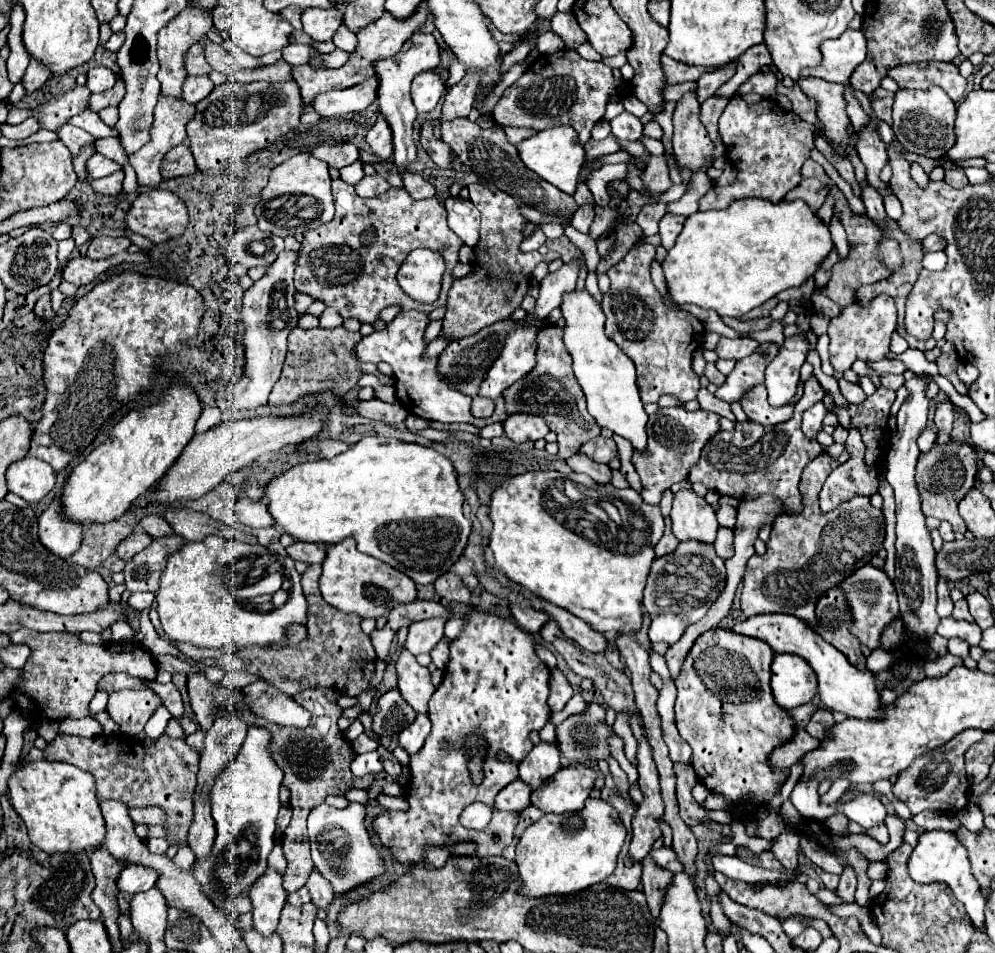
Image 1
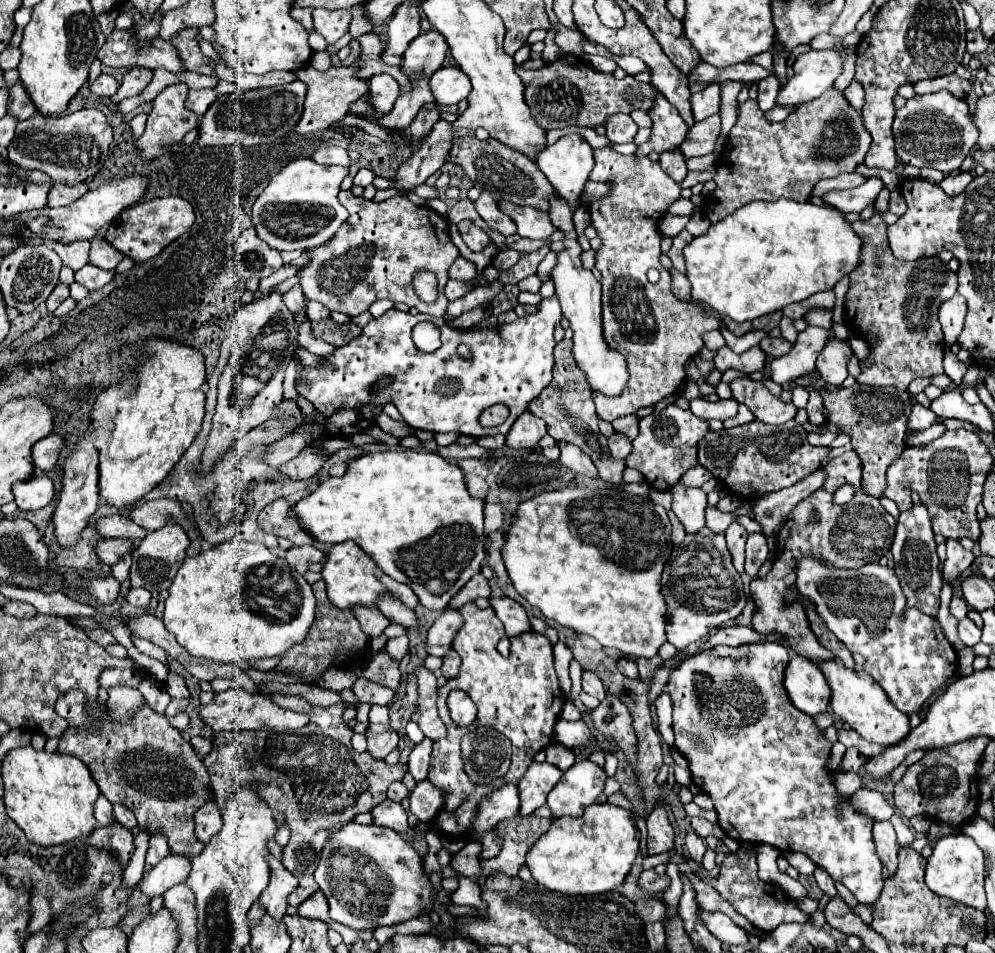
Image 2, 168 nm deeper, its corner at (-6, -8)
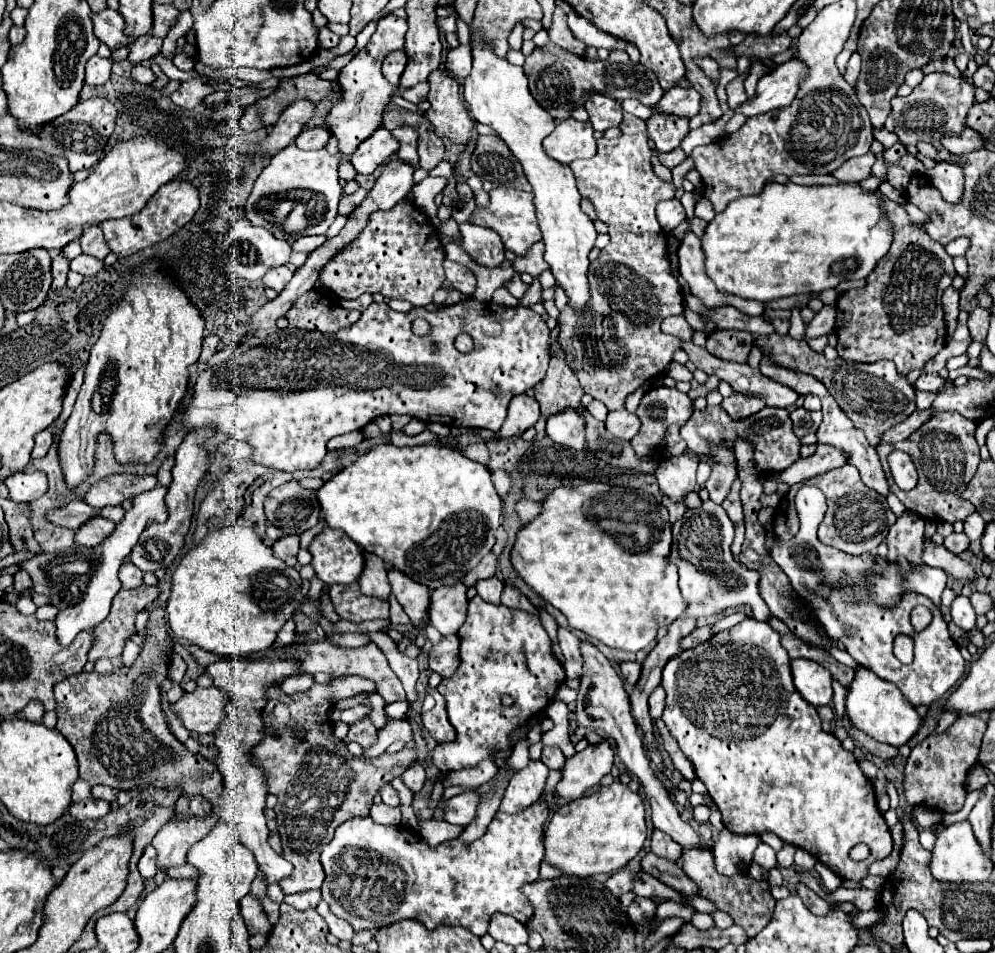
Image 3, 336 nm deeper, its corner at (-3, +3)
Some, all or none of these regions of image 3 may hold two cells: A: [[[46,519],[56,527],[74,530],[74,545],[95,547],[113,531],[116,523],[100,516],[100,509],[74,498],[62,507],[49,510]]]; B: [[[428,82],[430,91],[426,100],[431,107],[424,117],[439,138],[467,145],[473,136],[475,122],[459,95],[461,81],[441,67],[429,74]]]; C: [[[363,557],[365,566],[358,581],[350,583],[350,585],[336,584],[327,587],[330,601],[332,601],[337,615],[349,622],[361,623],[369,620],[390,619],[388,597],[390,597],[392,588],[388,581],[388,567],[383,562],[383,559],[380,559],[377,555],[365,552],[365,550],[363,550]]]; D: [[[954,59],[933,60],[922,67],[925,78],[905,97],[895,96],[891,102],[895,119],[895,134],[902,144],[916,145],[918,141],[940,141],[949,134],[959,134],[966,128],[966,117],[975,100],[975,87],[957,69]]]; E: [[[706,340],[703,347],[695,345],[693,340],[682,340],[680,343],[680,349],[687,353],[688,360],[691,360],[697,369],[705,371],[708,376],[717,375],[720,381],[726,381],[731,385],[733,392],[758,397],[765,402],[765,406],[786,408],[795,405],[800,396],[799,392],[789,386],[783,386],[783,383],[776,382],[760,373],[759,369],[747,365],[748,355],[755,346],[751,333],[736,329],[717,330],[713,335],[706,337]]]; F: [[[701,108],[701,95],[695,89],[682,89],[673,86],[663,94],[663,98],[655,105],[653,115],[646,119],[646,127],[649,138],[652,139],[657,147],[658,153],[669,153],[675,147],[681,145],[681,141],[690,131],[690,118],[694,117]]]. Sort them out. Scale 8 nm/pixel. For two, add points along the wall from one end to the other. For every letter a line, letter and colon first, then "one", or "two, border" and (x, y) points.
A: two, border (99, 515), (96, 514), (88, 518), (74, 530)
B: one
C: two, border (358, 581), (359, 589), (364, 594), (387, 600)
D: two, border (925, 75), (928, 72), (943, 71), (953, 76), (961, 76)
E: two, border (703, 346), (716, 357), (734, 362), (745, 362)
F: two, border (654, 110), (662, 114), (675, 114), (689, 118)

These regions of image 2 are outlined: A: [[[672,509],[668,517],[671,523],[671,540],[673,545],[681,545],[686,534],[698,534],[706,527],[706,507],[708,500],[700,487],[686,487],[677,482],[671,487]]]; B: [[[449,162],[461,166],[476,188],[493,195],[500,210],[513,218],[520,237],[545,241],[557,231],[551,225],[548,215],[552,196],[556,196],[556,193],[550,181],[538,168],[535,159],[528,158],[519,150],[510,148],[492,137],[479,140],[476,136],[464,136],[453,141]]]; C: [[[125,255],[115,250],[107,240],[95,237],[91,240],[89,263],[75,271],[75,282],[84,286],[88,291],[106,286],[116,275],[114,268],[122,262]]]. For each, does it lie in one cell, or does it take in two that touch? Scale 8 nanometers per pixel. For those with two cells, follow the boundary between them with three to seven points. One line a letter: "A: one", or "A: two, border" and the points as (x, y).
A: two, border (672, 509), (671, 511), (681, 523), (686, 533)
B: two, border (498, 202), (502, 199), (509, 200), (517, 205), (531, 205), (547, 213)
C: two, border (89, 263), (103, 269), (113, 270)

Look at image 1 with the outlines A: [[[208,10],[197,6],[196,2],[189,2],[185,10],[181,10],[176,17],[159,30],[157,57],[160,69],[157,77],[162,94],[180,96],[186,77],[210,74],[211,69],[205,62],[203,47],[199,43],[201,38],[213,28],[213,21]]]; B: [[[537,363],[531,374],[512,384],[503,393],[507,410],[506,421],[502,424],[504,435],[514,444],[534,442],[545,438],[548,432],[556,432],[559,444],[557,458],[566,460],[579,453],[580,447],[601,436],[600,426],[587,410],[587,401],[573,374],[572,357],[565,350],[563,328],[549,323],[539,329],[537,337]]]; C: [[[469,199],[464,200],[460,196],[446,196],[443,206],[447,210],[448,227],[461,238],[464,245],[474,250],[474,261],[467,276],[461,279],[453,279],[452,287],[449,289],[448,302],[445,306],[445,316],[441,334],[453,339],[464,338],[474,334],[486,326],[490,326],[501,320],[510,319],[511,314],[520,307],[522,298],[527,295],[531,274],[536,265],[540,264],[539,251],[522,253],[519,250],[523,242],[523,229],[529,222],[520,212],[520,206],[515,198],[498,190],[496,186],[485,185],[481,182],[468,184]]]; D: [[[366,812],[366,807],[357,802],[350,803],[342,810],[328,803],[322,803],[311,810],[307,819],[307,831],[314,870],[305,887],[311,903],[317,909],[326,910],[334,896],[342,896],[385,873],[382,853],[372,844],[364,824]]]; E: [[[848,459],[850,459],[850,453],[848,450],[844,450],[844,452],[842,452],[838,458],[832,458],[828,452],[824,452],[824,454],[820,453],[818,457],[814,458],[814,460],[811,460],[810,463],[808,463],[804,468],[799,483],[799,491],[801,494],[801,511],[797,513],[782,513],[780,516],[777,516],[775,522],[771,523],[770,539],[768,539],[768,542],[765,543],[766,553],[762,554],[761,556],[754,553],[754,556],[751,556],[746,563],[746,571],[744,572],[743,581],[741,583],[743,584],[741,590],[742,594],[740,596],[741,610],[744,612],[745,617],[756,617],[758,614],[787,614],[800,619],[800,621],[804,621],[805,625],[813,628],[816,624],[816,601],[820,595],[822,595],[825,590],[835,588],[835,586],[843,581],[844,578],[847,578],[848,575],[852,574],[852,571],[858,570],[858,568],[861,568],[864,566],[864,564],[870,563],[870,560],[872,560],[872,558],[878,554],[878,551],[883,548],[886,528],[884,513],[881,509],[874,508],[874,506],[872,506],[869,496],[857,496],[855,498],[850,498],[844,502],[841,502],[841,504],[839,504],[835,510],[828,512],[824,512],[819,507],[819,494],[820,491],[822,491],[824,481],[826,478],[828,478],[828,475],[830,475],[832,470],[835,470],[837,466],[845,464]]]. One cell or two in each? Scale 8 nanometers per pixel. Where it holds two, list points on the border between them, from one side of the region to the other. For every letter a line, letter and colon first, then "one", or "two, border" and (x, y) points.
A: two, border (198, 42), (194, 42), (183, 55), (182, 63), (188, 75)
B: two, border (509, 415), (516, 412), (535, 413), (545, 421), (550, 430)
C: two, border (468, 199), (475, 205), (480, 215), (478, 239), (473, 249)
D: two, border (314, 870), (331, 886), (334, 895)
E: one

